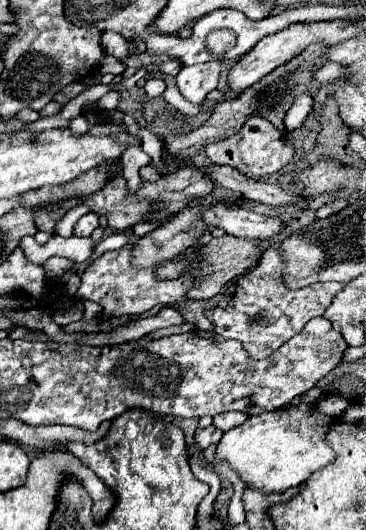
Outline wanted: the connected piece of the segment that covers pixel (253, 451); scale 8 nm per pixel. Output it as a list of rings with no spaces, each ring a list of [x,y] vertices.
[[[301,402],[297,406],[289,406],[279,412],[249,416],[245,424],[227,430],[217,446],[217,458],[227,460],[231,468],[241,476],[241,480],[247,482],[251,488],[259,488],[263,492],[285,492],[287,488],[303,484],[311,474],[315,474],[317,470],[335,460],[335,454],[327,444],[329,432],[331,432],[331,416],[321,414],[317,404]]]

